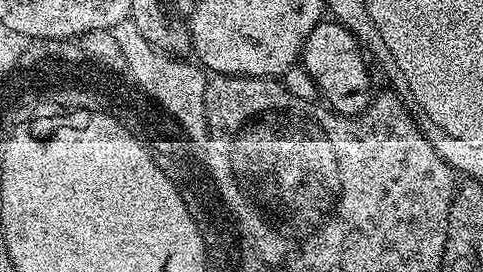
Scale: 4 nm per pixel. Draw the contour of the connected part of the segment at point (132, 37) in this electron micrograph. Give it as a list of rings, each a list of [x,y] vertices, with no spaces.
[[[132,18],[119,22],[111,30],[115,34],[115,42],[119,42],[119,51],[123,54],[124,71],[128,79],[132,83],[140,81],[149,92],[153,93],[153,96],[157,96],[157,99],[174,113],[176,120],[182,121],[189,132],[203,133],[207,128],[205,121],[207,79],[192,76],[189,72],[180,72],[181,68],[176,61],[178,59],[170,53],[161,51],[151,42],[147,42],[147,38],[139,34]]]

